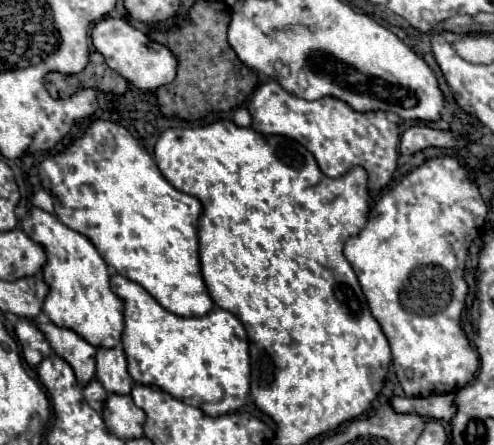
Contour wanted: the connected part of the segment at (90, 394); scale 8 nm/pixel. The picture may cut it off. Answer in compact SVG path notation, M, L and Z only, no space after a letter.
M92 380L84 390L84 400L88 400L88 404L96 410L96 412L102 412L104 408L104 400L108 398L108 392L102 388L102 384L98 380Z

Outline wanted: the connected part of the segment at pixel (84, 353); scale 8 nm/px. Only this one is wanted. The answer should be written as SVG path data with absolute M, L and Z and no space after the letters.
M52 322L38 324L38 328L44 332L52 350L60 358L68 360L68 364L72 364L72 370L76 372L76 380L84 388L88 384L88 380L92 380L96 376L96 360L94 360L96 348L92 344L88 344L84 338L80 338L76 332L58 328Z

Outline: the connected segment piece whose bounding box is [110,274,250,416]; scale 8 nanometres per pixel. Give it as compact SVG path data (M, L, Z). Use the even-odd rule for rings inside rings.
M120 274L110 278L112 292L124 302L124 354L128 360L128 374L134 382L156 386L178 400L186 400L192 406L198 406L208 416L224 416L228 412L244 406L250 392L250 356L248 356L248 338L246 330L228 310L212 310L200 318L180 318L164 310L142 286L122 278Z

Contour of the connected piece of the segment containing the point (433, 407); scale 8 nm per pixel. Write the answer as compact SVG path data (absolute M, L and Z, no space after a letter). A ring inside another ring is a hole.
M452 394L444 396L428 396L428 398L414 398L407 396L395 396L389 400L395 411L399 413L415 413L424 418L434 420L450 420L456 412Z

